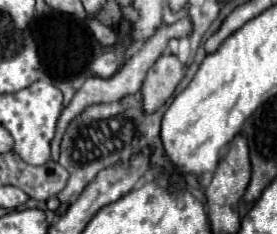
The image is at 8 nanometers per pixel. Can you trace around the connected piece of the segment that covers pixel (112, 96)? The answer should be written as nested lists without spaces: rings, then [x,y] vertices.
[[[182,18],[182,20],[178,20],[176,24],[162,24],[156,32],[154,32],[154,36],[150,38],[150,40],[146,40],[144,42],[144,46],[132,56],[132,58],[128,58],[126,60],[126,64],[122,66],[122,70],[120,72],[116,72],[112,78],[98,78],[98,76],[94,76],[94,78],[88,78],[86,82],[84,82],[84,86],[74,94],[74,100],[64,108],[64,112],[62,112],[62,116],[60,116],[60,120],[58,120],[58,128],[56,128],[54,140],[52,140],[52,160],[58,160],[60,154],[60,140],[62,140],[62,136],[64,136],[64,132],[66,132],[66,128],[68,128],[68,124],[76,118],[76,116],[80,116],[88,106],[92,106],[92,104],[110,104],[110,102],[116,102],[116,100],[122,100],[124,96],[130,96],[130,94],[136,94],[140,88],[142,88],[142,82],[144,82],[144,78],[146,78],[146,72],[148,72],[148,68],[158,60],[158,56],[166,50],[166,44],[168,44],[168,40],[170,38],[182,38],[182,36],[188,36],[190,34],[190,20],[188,18]]]

